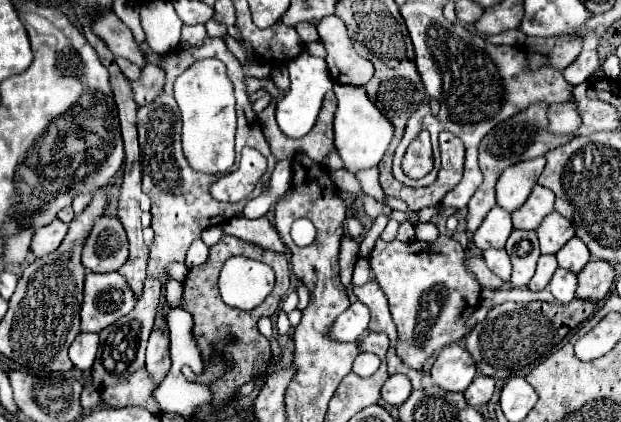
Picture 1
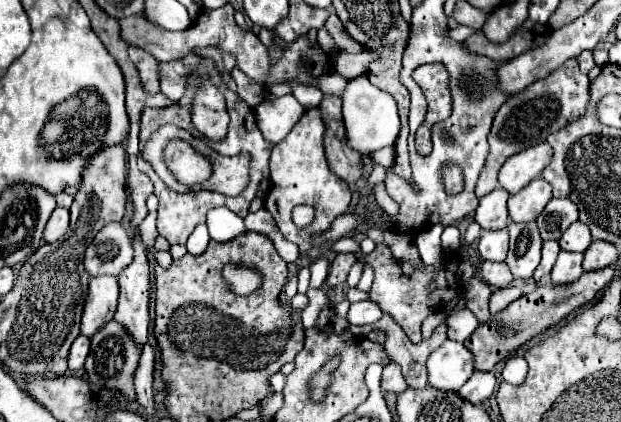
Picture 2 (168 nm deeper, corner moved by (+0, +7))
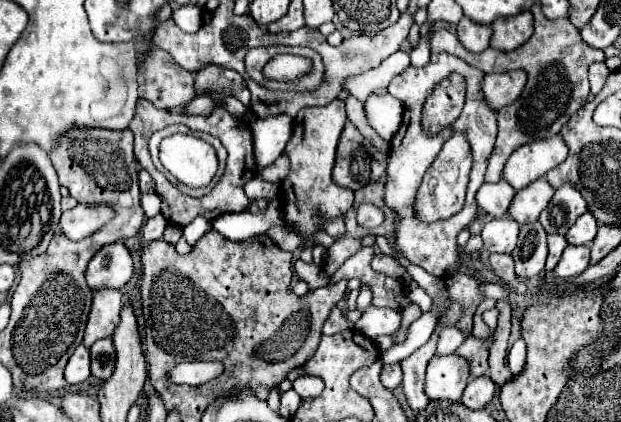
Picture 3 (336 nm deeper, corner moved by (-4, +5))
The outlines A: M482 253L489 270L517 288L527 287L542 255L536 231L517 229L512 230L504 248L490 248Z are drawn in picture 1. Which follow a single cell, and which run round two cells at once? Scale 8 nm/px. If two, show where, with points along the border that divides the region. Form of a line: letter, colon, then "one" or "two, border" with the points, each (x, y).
A: two, border (504, 248), (511, 265), (509, 284)

